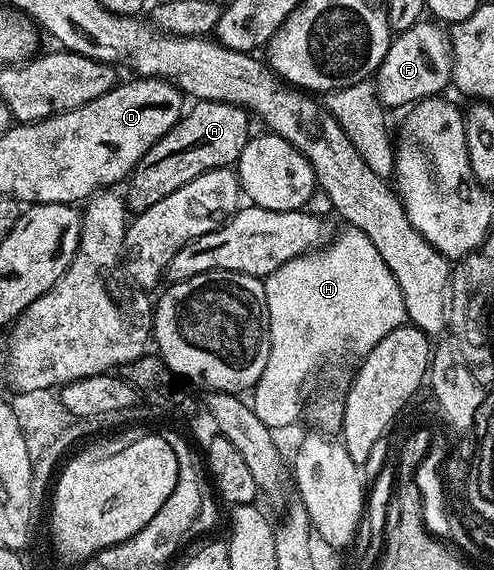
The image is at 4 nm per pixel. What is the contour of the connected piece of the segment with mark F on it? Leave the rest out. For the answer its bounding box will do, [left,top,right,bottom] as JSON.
[376,19,454,110]

